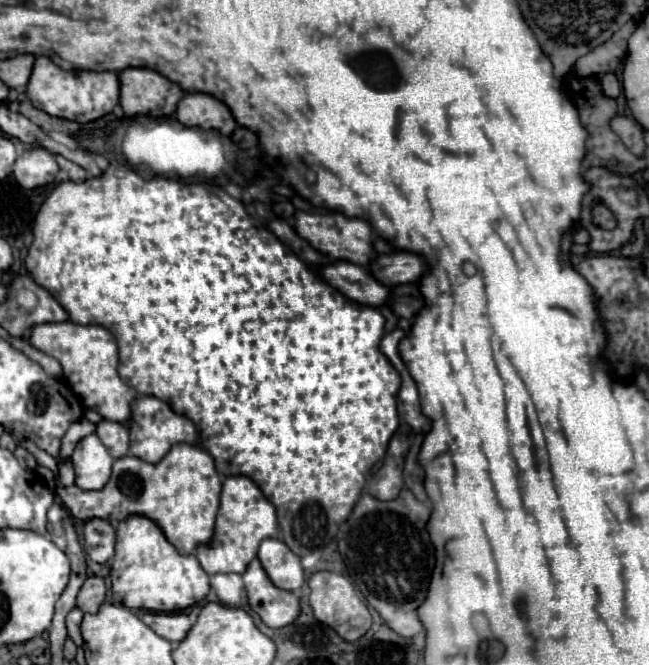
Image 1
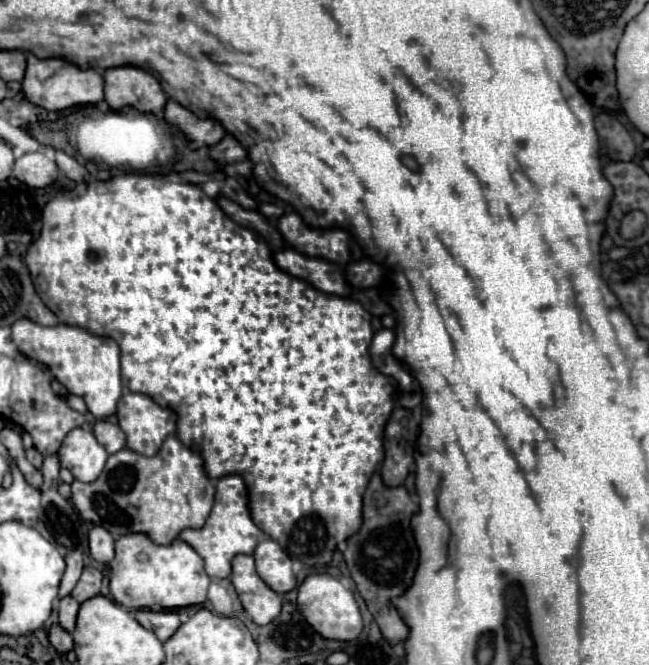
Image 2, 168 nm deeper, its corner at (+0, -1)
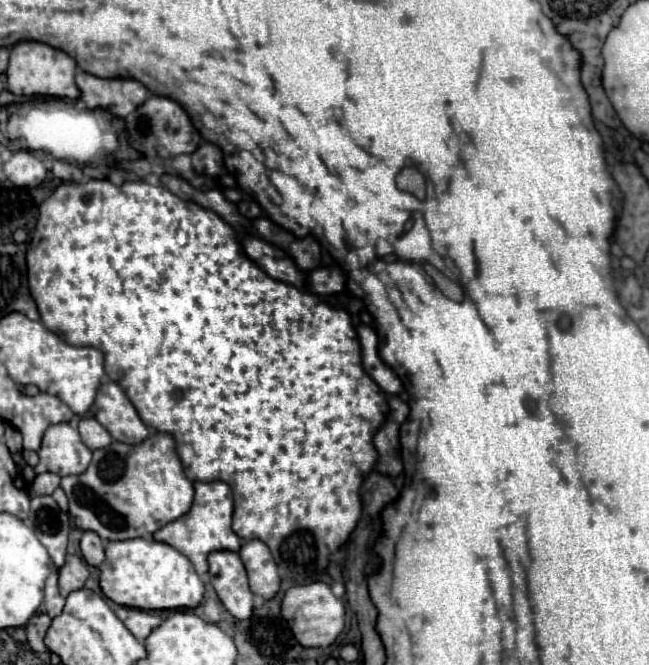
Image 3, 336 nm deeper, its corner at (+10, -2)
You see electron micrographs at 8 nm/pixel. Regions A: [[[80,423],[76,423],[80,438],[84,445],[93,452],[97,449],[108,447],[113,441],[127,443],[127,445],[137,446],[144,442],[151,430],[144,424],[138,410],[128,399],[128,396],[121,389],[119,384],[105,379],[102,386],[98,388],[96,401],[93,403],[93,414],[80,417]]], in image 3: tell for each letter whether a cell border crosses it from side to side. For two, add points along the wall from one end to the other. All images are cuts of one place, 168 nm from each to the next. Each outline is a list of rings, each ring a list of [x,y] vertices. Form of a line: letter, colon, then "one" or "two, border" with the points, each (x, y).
A: two, border (93, 413), (94, 417), (105, 428), (112, 439)

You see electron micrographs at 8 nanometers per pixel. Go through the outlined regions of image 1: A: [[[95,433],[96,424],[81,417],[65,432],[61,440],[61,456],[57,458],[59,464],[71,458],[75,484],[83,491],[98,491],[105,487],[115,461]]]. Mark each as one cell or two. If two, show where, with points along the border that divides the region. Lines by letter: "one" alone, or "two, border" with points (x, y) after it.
A: two, border (94, 434), (84, 436), (73, 448), (71, 457)

